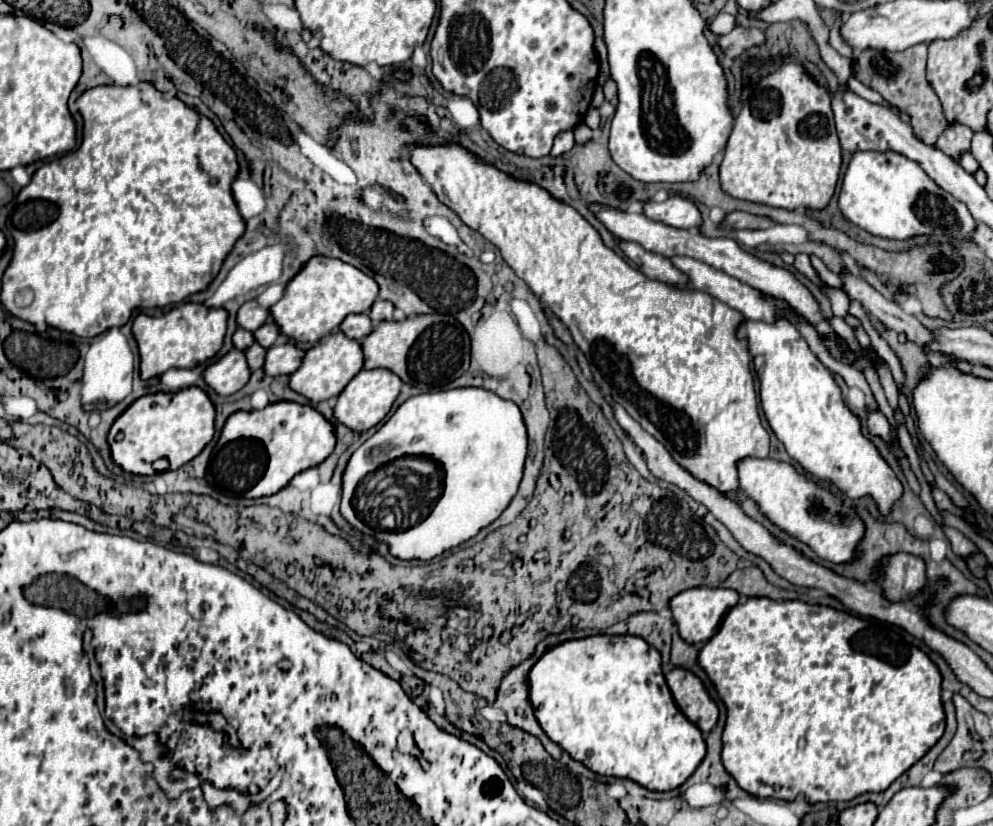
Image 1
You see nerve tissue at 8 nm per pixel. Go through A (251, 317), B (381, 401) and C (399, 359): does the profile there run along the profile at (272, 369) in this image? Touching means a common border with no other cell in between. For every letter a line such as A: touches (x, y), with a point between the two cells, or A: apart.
A: apart
B: apart
C: apart

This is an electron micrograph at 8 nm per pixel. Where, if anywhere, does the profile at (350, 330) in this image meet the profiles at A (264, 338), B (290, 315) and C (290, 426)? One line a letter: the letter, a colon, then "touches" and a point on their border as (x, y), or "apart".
A: apart
B: touches (349, 314)
C: apart

